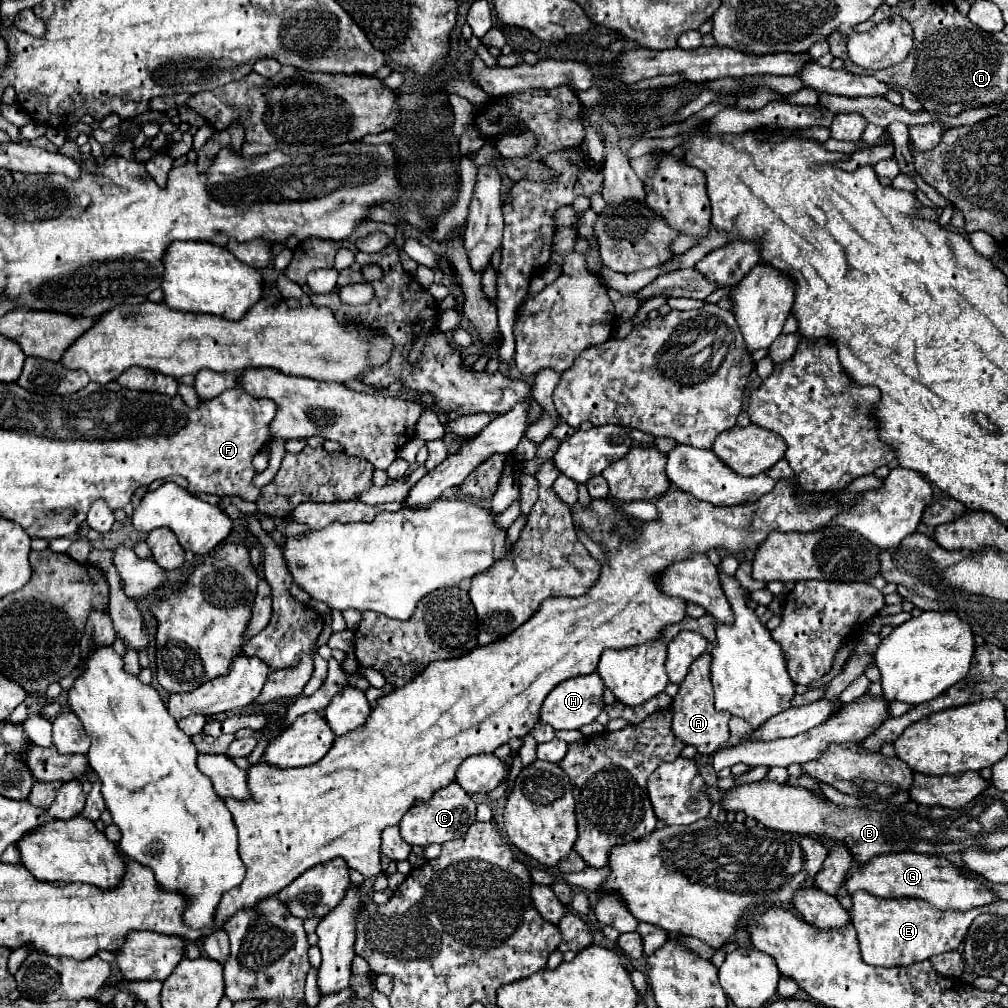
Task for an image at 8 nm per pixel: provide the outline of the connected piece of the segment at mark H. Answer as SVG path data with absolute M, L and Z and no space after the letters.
M598 673L566 679L558 683L544 699L540 709L540 721L552 725L554 729L580 729L582 725L592 723L598 717L598 713L604 709L602 691L604 691L604 683Z

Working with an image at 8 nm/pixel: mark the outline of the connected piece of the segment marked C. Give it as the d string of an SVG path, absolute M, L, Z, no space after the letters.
M450 783L438 789L430 801L418 801L416 805L412 805L412 809L408 809L408 813L400 821L400 833L408 845L418 847L428 847L432 843L442 845L452 839L460 839L474 821L476 821L476 803L458 783Z

